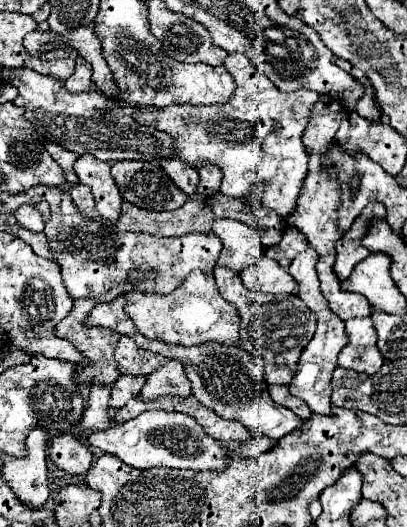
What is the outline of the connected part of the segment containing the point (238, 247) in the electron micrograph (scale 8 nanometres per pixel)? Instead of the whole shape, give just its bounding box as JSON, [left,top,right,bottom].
[212,220,264,272]

